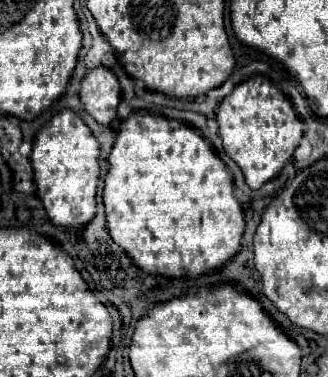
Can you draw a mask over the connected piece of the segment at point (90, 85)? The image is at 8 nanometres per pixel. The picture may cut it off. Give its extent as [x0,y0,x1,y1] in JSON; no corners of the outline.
[79,67,121,125]

